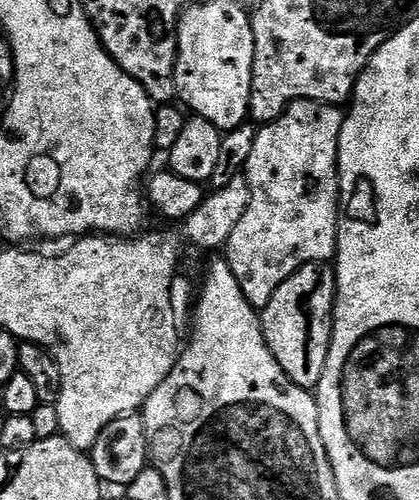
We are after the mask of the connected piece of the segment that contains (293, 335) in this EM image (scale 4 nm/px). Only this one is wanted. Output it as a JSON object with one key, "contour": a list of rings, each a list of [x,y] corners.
{"contour":[[[309,263],[304,265],[276,293],[272,293],[272,301],[268,301],[266,307],[261,308],[260,318],[264,341],[276,357],[280,369],[284,369],[286,376],[296,385],[300,385],[305,391],[313,392],[318,386],[320,377],[324,377],[324,365],[328,361],[330,342],[334,332],[334,293],[336,290],[336,271],[330,263]]]}

